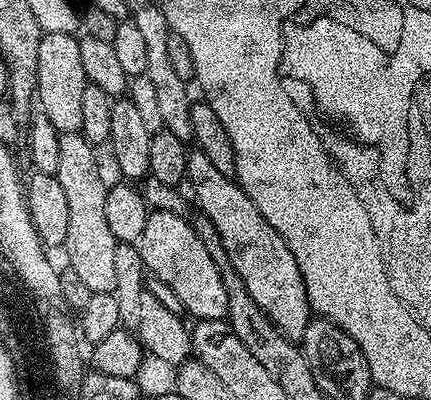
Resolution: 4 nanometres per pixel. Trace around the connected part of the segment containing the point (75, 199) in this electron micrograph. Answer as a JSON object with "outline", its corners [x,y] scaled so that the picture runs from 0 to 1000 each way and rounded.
{"outline":[[[155,333],[144,338],[137,353],[137,423],[132,425],[132,450],[146,483],[155,490],[155,523],[160,528],[160,558],[155,563],[155,603],[146,620],[153,638],[155,665],[174,673],[183,695],[202,710],[202,723],[211,733],[248,733],[267,723],[267,623],[271,620],[271,595],[267,583],[258,583],[258,570],[248,565],[246,505],[253,468],[244,448],[234,440],[234,418],[225,410],[225,388],[218,360],[204,358],[197,340],[186,333]]]}

